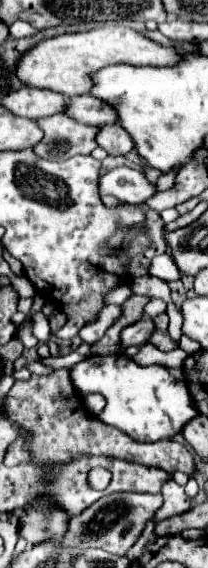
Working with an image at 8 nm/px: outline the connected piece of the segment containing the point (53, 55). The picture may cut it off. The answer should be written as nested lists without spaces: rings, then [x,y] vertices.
[[[104,22],[98,28],[76,34],[60,34],[38,42],[26,50],[16,62],[18,80],[26,86],[54,90],[67,97],[90,93],[90,74],[110,64],[132,64],[132,66],[172,66],[182,60],[172,48],[160,46],[130,28],[123,22]]]

